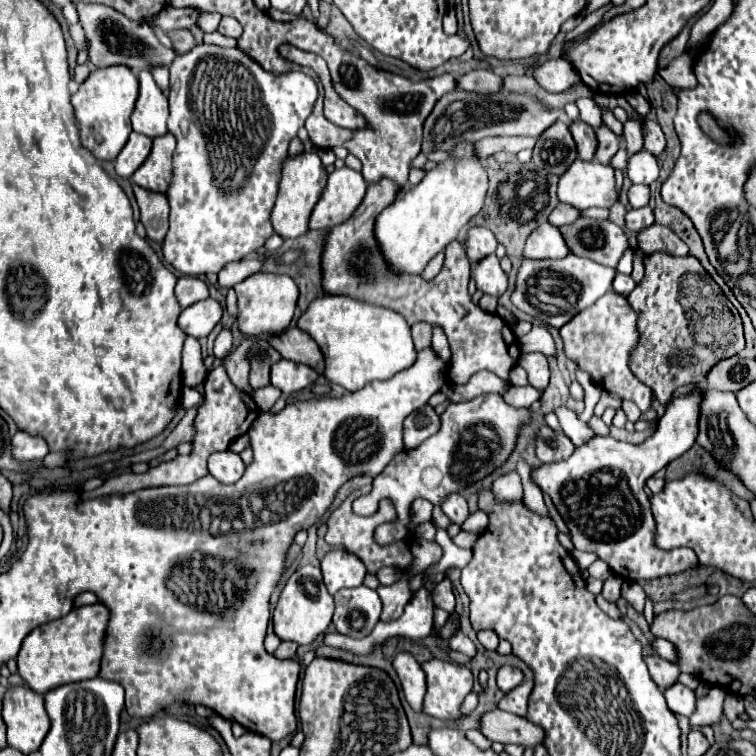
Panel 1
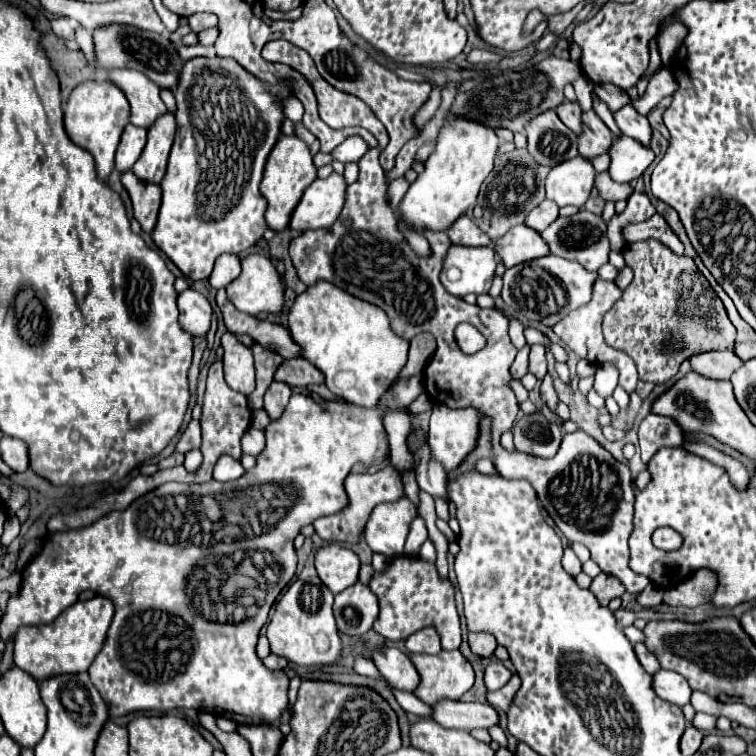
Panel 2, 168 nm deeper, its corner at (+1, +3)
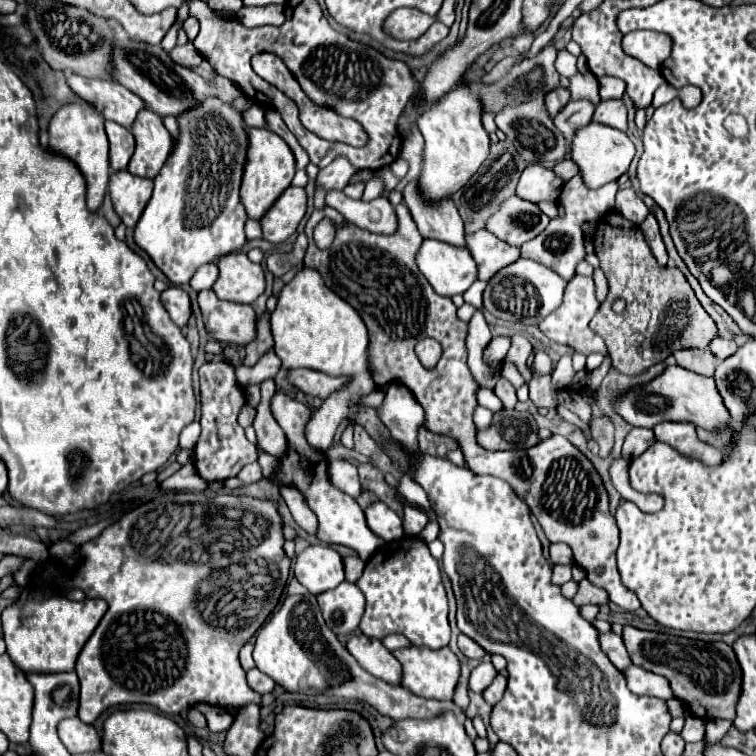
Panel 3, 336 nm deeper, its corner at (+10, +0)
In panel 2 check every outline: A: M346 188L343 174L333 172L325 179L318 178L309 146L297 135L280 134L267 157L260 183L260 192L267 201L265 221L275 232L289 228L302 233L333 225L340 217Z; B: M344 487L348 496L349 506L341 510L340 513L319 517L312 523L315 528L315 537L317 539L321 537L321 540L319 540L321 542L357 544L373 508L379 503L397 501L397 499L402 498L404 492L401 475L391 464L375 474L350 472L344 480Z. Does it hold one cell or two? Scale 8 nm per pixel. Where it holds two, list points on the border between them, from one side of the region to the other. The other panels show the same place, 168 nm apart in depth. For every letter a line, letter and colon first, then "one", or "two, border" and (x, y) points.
A: two, border (318, 178), (303, 190), (290, 212), (288, 227)
B: one

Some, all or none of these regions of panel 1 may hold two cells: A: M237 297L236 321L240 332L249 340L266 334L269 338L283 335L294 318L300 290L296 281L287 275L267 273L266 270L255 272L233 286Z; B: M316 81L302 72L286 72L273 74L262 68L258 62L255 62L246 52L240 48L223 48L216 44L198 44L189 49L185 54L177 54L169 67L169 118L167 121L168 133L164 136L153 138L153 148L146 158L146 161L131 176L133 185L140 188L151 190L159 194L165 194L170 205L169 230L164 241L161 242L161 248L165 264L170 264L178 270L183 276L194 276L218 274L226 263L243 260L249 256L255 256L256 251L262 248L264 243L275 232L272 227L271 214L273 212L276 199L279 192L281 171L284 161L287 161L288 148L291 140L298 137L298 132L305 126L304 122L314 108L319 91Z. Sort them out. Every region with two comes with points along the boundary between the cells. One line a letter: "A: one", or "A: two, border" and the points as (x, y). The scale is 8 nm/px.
A: one
B: two, border (168, 132), (176, 142), (172, 153), (173, 173), (165, 193)

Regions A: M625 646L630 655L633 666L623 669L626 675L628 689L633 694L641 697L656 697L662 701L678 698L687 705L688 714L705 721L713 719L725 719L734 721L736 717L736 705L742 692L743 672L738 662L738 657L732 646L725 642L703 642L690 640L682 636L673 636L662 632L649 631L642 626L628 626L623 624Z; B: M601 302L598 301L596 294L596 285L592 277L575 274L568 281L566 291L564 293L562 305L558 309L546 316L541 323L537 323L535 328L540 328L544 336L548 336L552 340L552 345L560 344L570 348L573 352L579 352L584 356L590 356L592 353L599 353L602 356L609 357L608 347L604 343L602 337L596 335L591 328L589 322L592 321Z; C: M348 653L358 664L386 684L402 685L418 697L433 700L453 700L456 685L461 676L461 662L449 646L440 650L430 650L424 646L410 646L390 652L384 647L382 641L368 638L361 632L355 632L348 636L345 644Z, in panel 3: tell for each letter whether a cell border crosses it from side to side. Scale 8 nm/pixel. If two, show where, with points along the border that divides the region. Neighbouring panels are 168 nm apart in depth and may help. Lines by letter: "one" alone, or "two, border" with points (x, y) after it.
A: two, border (633, 665), (639, 665), (644, 669), (663, 675), (669, 682), (670, 691), (674, 696)
B: one
C: two, border (392, 652), (401, 668), (401, 684)

